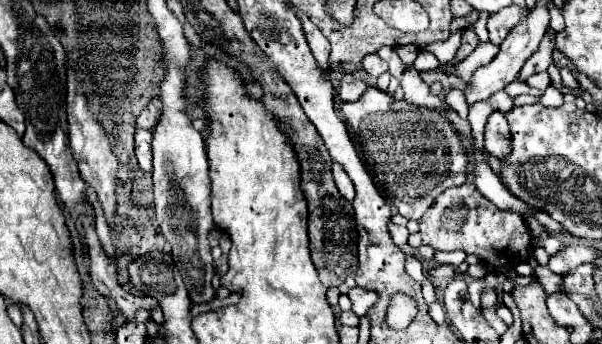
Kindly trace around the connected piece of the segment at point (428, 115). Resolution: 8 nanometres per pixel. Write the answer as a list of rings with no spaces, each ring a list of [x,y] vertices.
[[[368,88],[366,94],[356,102],[340,102],[338,110],[350,128],[354,148],[360,160],[364,162],[372,182],[380,190],[382,198],[388,204],[392,204],[404,218],[420,220],[438,194],[442,194],[446,188],[460,186],[466,182],[466,164],[468,164],[466,148],[460,144],[460,138],[452,130],[450,122],[442,118],[438,112],[408,104],[404,100],[398,102],[378,88]]]

